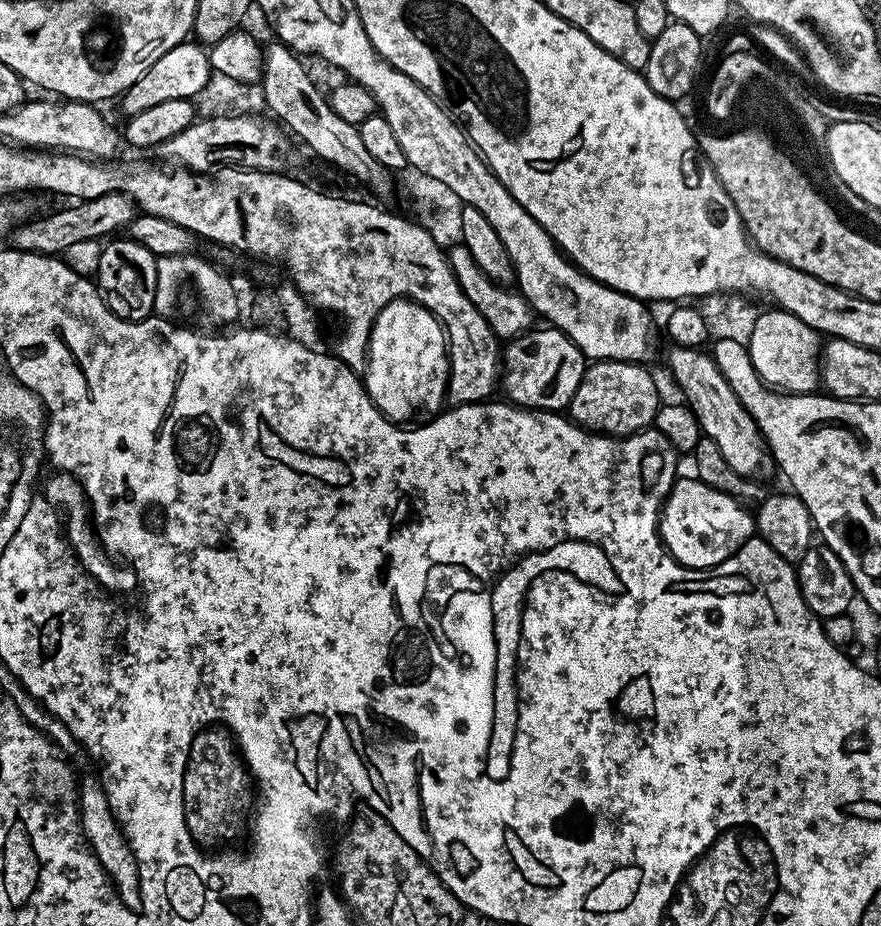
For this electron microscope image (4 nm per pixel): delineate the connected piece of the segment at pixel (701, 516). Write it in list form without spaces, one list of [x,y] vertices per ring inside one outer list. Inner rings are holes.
[[[699,478],[677,479],[660,509],[660,541],[686,568],[713,568],[754,536],[754,516],[741,501],[706,486]]]

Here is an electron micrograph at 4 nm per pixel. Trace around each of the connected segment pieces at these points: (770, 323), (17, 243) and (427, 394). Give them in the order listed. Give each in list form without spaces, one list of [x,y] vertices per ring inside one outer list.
[[[775,306],[769,312],[761,311],[754,327],[754,334],[747,345],[750,362],[763,384],[785,394],[812,394],[821,387],[820,354],[821,333],[815,332],[802,318],[784,312]]]
[[[121,192],[102,194],[102,198],[81,200],[68,207],[72,208],[58,209],[53,216],[46,217],[41,224],[29,223],[13,232],[10,237],[11,247],[17,252],[59,257],[73,242],[103,241],[113,234],[123,233],[129,222],[138,215],[138,209],[132,199],[123,196]]]
[[[405,298],[383,307],[368,340],[364,381],[368,397],[388,420],[407,423],[414,414],[437,415],[445,405],[449,380],[444,327],[425,307]]]

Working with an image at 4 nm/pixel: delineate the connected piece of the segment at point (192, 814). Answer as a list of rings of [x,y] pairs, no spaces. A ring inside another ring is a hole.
[[[208,726],[197,732],[184,771],[184,817],[193,840],[205,846],[234,839],[243,828],[245,831],[253,804],[250,773],[232,733],[223,726]]]

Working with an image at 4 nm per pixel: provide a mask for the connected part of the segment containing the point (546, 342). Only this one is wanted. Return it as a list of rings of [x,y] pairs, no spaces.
[[[551,326],[537,327],[523,336],[507,341],[502,352],[502,392],[511,403],[541,412],[560,412],[567,409],[574,398],[574,390],[584,377],[586,357],[580,353],[578,346]]]

